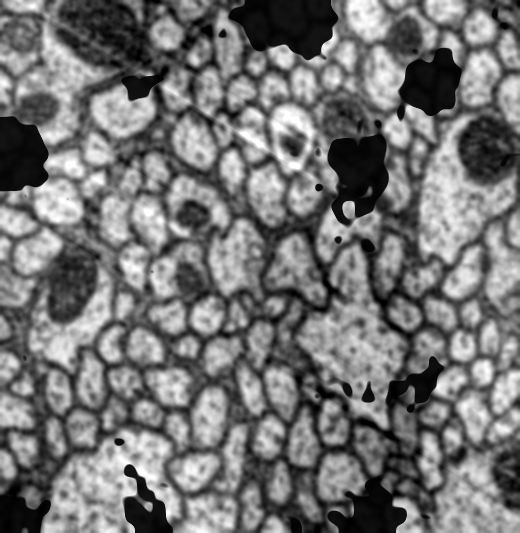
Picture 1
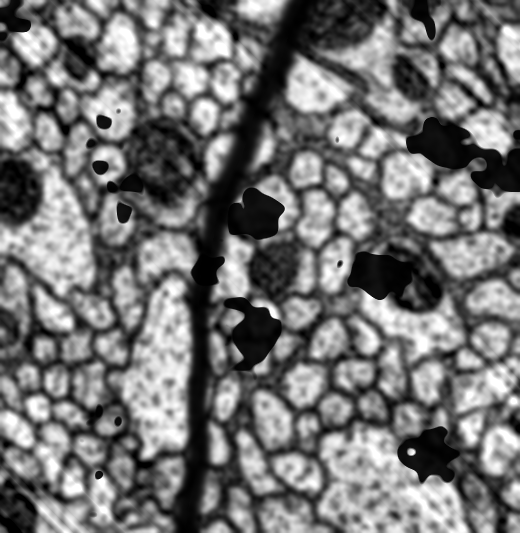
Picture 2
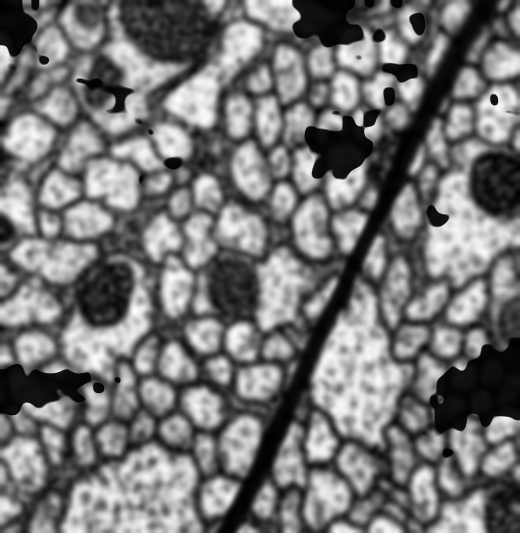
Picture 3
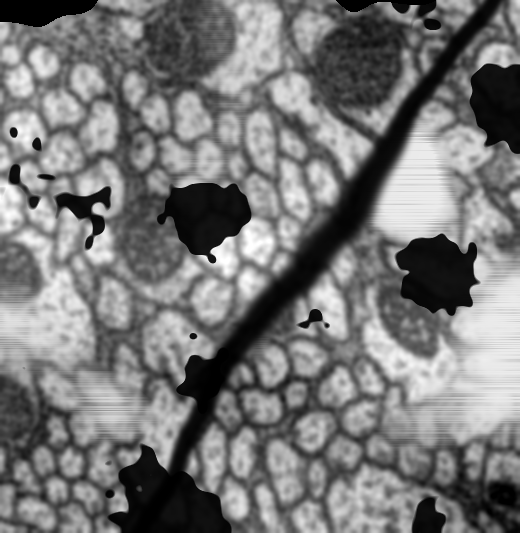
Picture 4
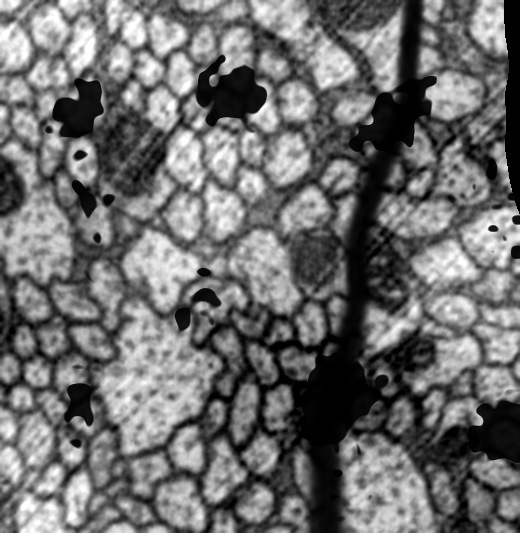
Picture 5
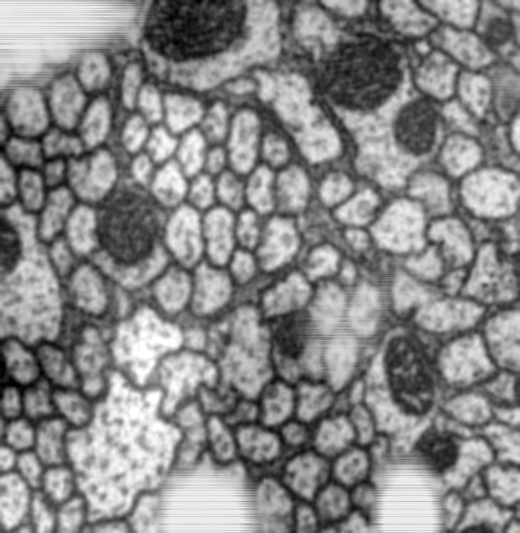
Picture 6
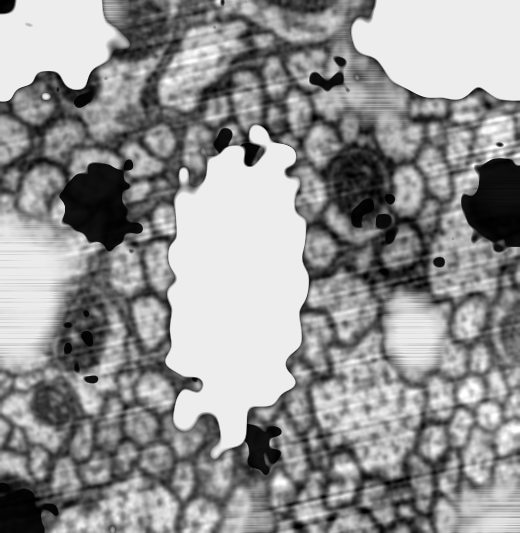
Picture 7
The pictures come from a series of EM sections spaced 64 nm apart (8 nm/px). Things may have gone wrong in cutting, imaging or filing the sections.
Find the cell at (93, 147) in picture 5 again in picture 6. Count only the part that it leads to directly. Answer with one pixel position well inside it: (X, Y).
(81, 230)

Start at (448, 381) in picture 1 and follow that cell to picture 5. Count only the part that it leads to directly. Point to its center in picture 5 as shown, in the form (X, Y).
(57, 409)

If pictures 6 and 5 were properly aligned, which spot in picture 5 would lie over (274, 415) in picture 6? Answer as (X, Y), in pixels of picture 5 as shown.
(311, 341)

